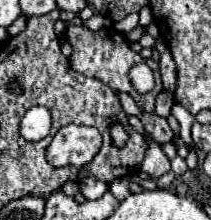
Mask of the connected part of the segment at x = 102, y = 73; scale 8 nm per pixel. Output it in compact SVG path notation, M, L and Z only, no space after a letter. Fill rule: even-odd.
M68 25L66 29L66 39L72 45L72 69L84 73L86 77L96 77L100 81L104 81L106 85L110 85L114 91L122 91L128 93L144 111L154 111L154 99L156 95L162 91L162 83L160 83L160 71L158 71L158 61L156 59L148 59L148 67L154 71L154 79L156 79L156 87L146 93L140 95L132 83L130 83L130 69L138 63L144 63L144 59L134 53L126 41L126 37L122 33L118 33L116 29L100 29L100 31L90 31L86 25Z

